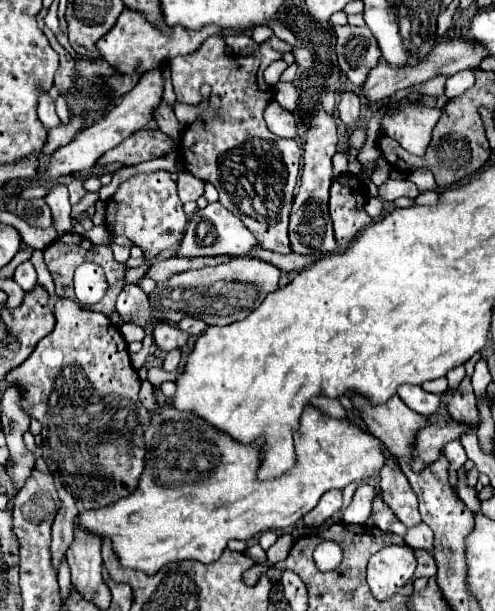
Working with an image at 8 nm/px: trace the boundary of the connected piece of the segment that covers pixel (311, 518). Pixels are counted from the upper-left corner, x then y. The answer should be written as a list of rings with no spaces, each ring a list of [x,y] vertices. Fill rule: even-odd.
[[[333,489],[333,491],[329,491],[329,493],[325,493],[325,495],[321,497],[321,501],[317,503],[317,507],[311,509],[311,511],[303,517],[303,521],[305,521],[305,525],[317,525],[317,523],[321,523],[325,517],[333,515],[335,511],[339,511],[341,505],[343,505],[343,495],[341,495],[341,491]]]

